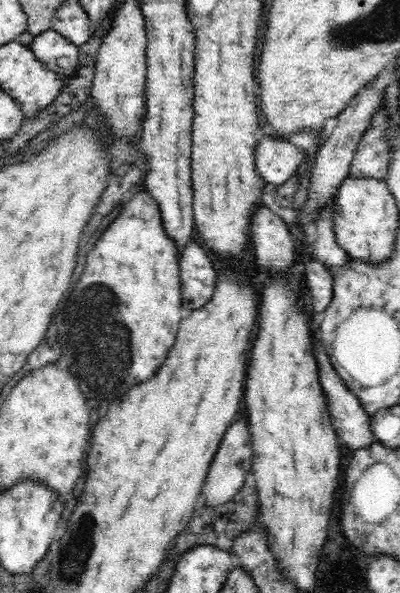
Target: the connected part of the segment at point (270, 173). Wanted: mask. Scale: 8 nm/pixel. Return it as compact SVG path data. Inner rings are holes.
M265 135L255 147L255 168L266 184L283 186L291 176L302 170L304 152L287 139Z

